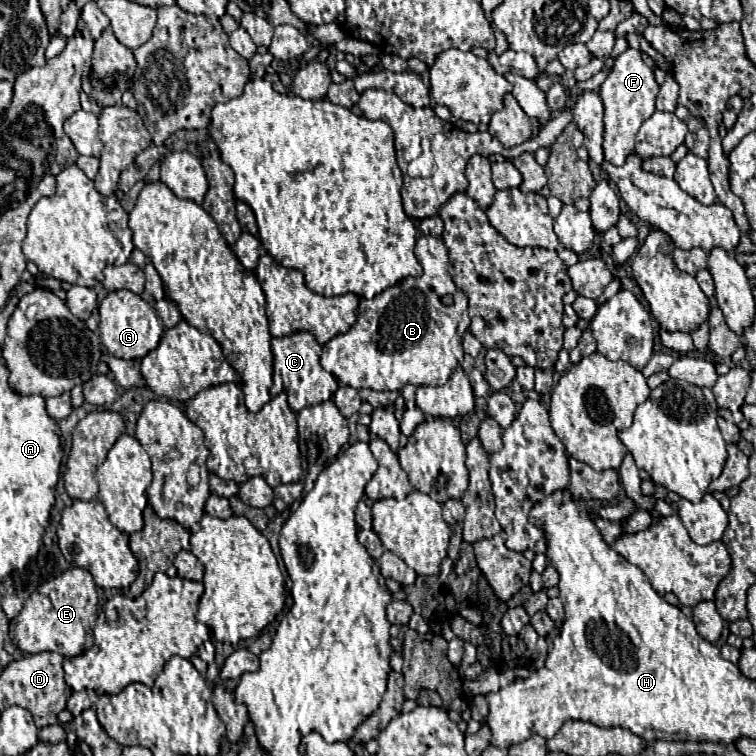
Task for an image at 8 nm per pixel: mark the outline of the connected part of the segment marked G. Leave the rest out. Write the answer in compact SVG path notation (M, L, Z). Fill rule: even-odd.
M116 290L110 292L98 306L100 310L100 340L104 344L104 348L116 356L116 358L124 358L124 360L140 360L144 358L148 352L152 352L162 334L164 334L164 324L162 318L156 314L154 306L150 306L148 302L144 302L138 294L130 292L130 290Z

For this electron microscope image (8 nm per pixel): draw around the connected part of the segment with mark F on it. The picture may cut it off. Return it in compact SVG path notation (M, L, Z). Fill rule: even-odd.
M628 46L626 52L616 58L608 78L600 86L600 96L604 102L604 156L612 164L624 164L626 156L634 152L634 140L642 122L656 110L654 100L658 88L654 70L642 60L640 50Z

